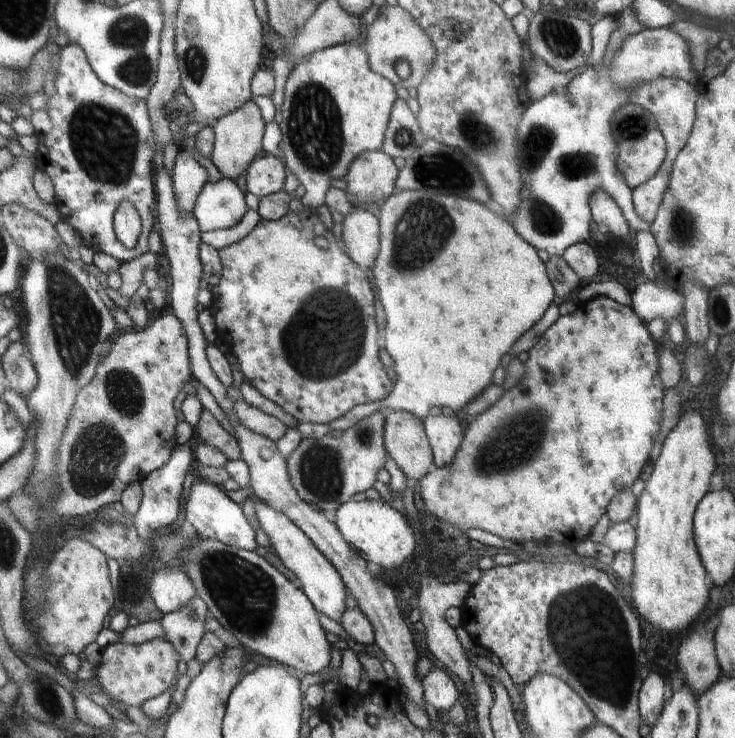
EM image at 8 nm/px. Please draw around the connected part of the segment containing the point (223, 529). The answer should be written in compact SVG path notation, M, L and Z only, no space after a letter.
M194 476L195 480L190 490L189 500L186 504L186 521L192 524L202 539L213 539L222 542L228 547L238 548L244 551L253 552L258 550L256 542L256 530L250 526L250 522L244 516L237 497L232 496L200 476Z

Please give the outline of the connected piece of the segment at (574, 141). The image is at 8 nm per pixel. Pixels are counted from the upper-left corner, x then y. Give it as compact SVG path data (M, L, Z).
M646 27L639 34L629 35L613 55L608 69L603 66L600 70L584 66L564 90L535 101L520 118L516 128L515 146L518 148L518 170L522 173L523 187L520 190L519 206L511 215L511 222L516 232L536 250L544 250L550 257L562 257L572 245L586 243L590 220L593 220L590 218L591 208L588 208L588 200L591 200L599 189L607 193L620 208L632 232L650 231L651 224L635 210L635 204L632 204L633 192L630 192L624 176L618 171L617 145L610 133L610 120L624 104L629 103L627 99L630 89L657 77L681 79L692 87L700 84L693 67L689 42L670 27Z

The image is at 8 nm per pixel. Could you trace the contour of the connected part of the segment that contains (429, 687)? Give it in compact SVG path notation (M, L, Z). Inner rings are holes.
M434 666L428 675L422 676L422 680L426 702L433 706L438 714L448 713L458 701L459 693L447 672Z

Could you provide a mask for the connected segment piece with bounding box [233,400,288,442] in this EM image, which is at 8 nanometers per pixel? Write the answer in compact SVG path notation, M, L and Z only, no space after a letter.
M243 400L233 402L233 416L242 427L274 442L287 434L288 427L282 423L282 420L264 414L258 408L250 406Z

